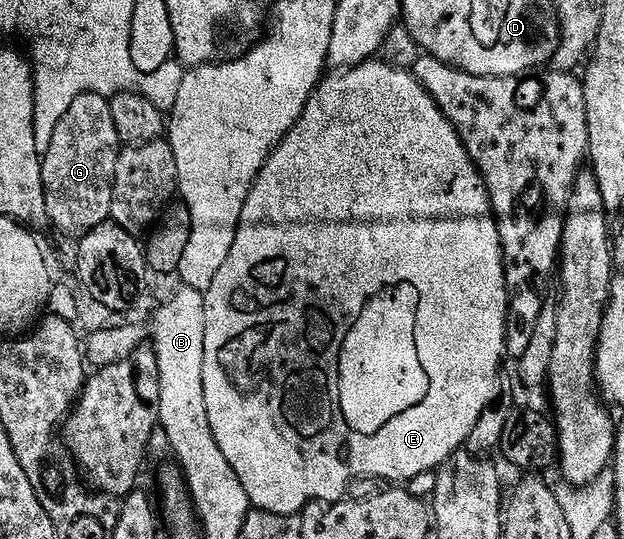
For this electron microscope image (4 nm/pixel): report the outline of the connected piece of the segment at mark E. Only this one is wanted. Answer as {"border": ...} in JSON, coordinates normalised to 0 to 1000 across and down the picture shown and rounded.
{"border":[[[598,108],[566,126],[521,139],[508,156],[498,182],[490,189],[487,210],[458,249],[455,262],[433,286],[433,293],[423,302],[423,314],[404,340],[401,360],[388,382],[388,404],[378,429],[375,456],[369,456],[369,471],[362,486],[356,486],[356,501],[349,501],[349,516],[343,516],[343,523],[327,544],[327,553],[330,620],[324,709],[329,720],[330,768],[335,772],[337,792],[343,813],[348,814],[349,829],[361,842],[362,855],[369,857],[369,865],[375,868],[375,878],[381,879],[381,889],[393,904],[402,941],[420,950],[471,957],[486,952],[487,944],[502,931],[543,931],[559,918],[558,904],[575,883],[604,883],[609,891],[628,891],[622,894],[652,894],[678,876],[697,876],[728,840],[739,837],[748,826],[753,798],[760,798],[772,761],[779,761],[779,753],[798,731],[795,711],[801,705],[801,673],[811,668],[808,636],[814,603],[814,532],[808,514],[808,466],[801,455],[801,429],[795,417],[795,403],[788,399],[782,347],[776,343],[776,332],[763,314],[763,302],[753,293],[747,271],[737,262],[737,250],[731,247],[723,226],[712,217],[708,204],[696,189],[696,182],[673,156],[673,147],[655,128],[633,126],[615,117],[609,108]]]}

